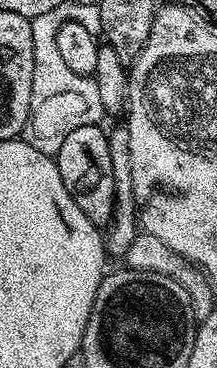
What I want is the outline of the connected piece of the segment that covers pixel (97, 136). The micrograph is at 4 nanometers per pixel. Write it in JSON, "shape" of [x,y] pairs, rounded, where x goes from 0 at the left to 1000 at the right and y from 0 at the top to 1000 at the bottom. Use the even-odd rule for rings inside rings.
{"shape":[[[465,345],[332,353],[313,375],[295,375],[276,408],[258,416],[258,443],[276,462],[276,484],[295,484],[295,505],[313,505],[313,527],[406,582],[424,606],[484,614],[502,609],[525,579],[525,486],[516,484],[516,418],[507,383]]]}

